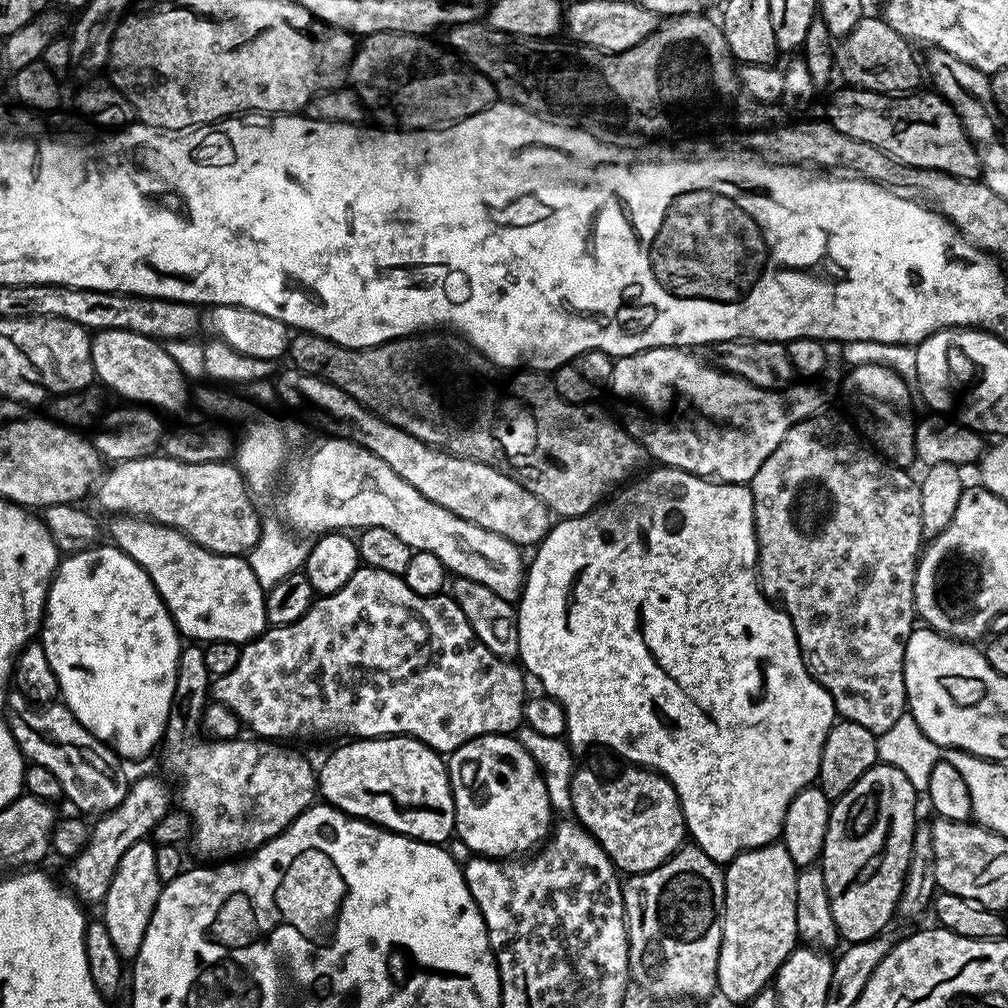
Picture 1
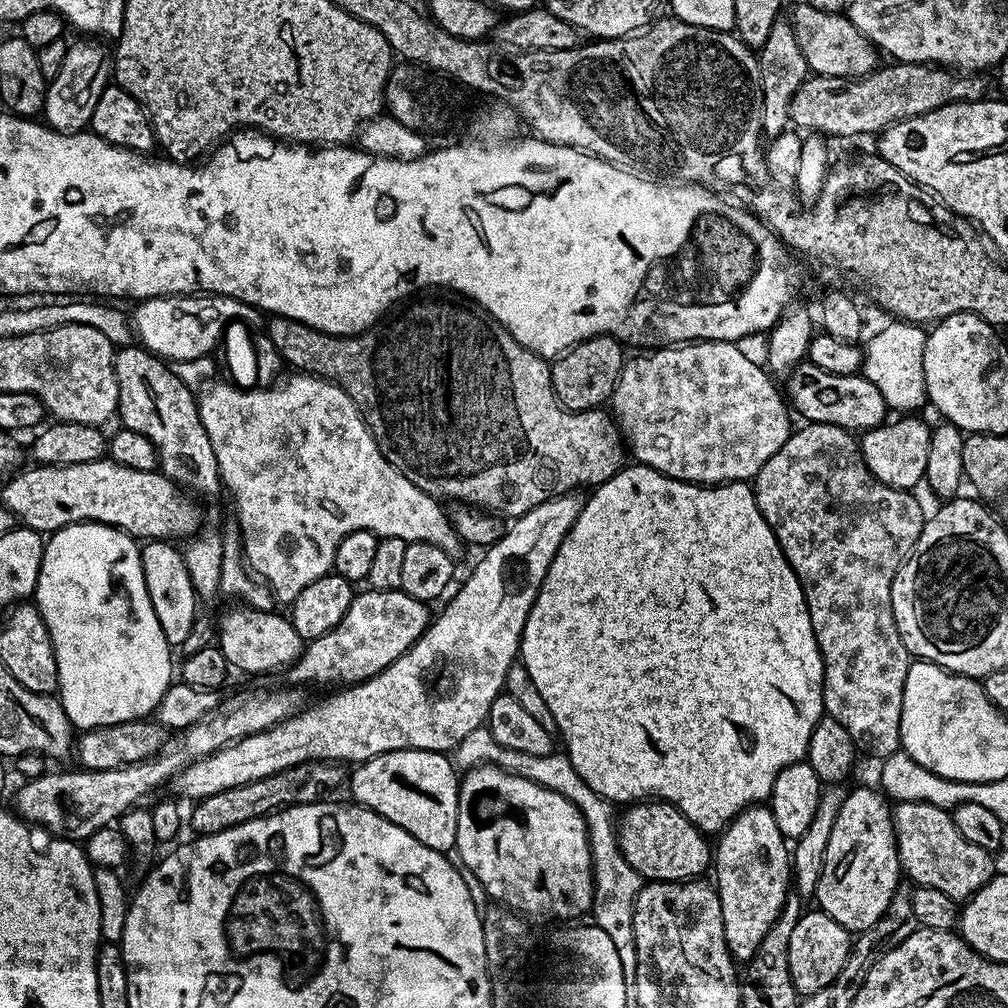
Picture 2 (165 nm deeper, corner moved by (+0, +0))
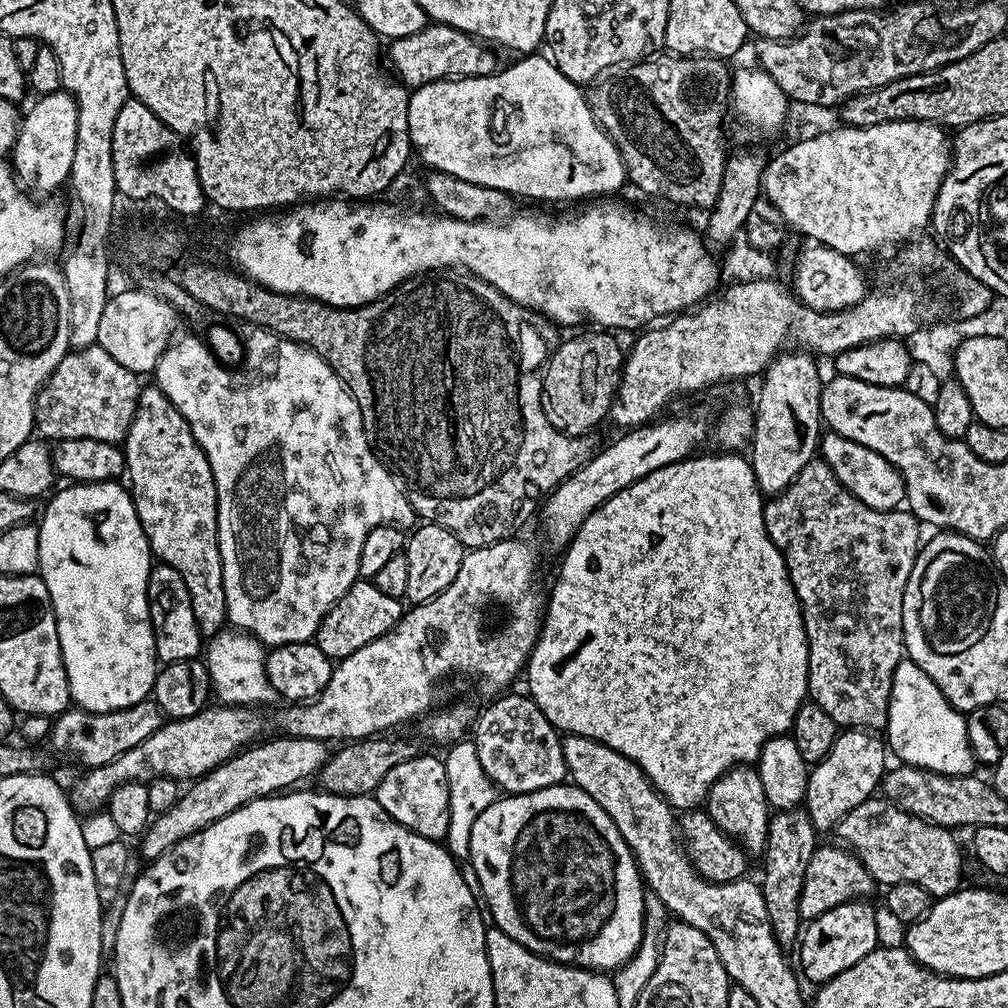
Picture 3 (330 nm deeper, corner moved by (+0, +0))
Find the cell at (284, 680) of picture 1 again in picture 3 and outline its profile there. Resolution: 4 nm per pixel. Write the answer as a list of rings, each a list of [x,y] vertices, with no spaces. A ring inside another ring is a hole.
[[[149,698],[129,708],[113,712],[86,712],[82,708],[73,707],[55,717],[50,745],[56,752],[85,764],[85,769],[101,768],[103,764],[114,762],[126,750],[134,750],[138,742],[146,742],[150,734],[158,731],[166,723],[165,717],[156,701]]]

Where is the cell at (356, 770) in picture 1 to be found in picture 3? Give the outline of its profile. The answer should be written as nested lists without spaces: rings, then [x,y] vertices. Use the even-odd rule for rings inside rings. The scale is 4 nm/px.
[[[421,754],[410,758],[410,762],[402,762],[402,766],[394,766],[394,770],[390,770],[390,774],[386,774],[386,778],[382,778],[376,787],[374,799],[391,820],[398,821],[411,832],[437,842],[447,837],[450,826],[450,794],[444,761],[439,755]]]

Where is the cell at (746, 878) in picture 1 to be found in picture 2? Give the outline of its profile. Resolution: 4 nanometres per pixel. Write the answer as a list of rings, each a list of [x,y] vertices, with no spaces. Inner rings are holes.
[[[753,806],[739,812],[717,840],[720,841],[714,844],[714,887],[722,906],[726,946],[733,961],[747,962],[762,938],[766,938],[766,930],[774,926],[790,895],[790,848],[768,806]]]

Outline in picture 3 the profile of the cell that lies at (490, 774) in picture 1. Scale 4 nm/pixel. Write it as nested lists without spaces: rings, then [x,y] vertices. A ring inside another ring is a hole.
[[[571,782],[555,784],[549,788],[534,790],[533,792],[504,794],[490,806],[486,806],[486,810],[482,810],[482,814],[478,814],[478,818],[474,818],[474,826],[468,833],[470,834],[468,860],[470,865],[472,864],[473,870],[476,871],[477,881],[475,880],[475,883],[478,885],[479,895],[483,899],[484,896],[488,899],[488,908],[486,904],[487,915],[490,920],[490,915],[492,915],[491,923],[495,927],[501,928],[510,938],[514,938],[514,942],[526,946],[526,950],[537,952],[548,960],[557,960],[559,964],[574,964],[578,968],[591,968],[593,970],[609,970],[608,968],[619,970],[640,949],[640,944],[646,939],[646,932],[644,932],[646,885],[639,868],[636,866],[636,857],[632,855],[632,851],[628,848],[628,843],[622,838],[622,834],[618,834],[618,826],[614,826],[610,814],[606,814],[606,810],[602,810],[602,806],[598,806],[598,802],[594,802],[594,798],[590,798],[590,794],[586,794]]]

